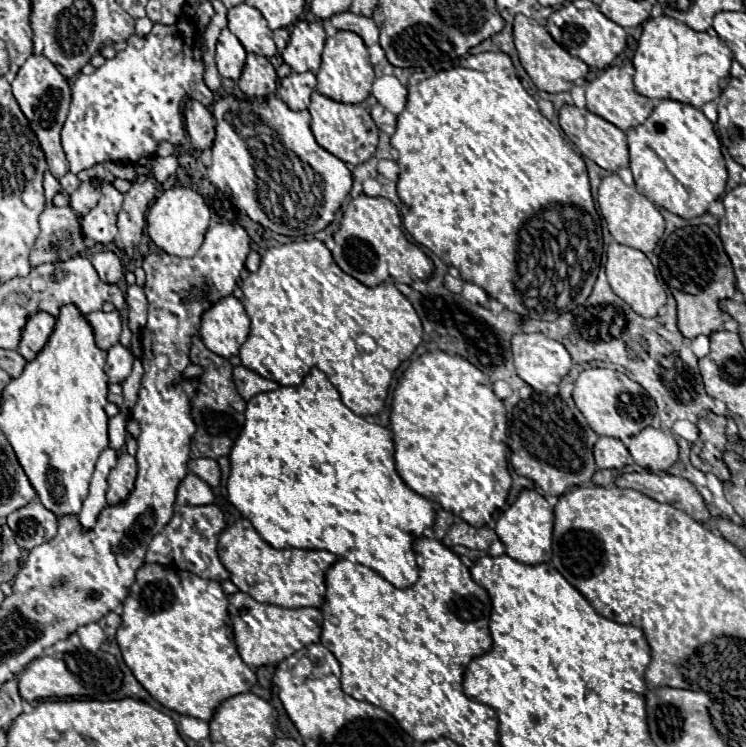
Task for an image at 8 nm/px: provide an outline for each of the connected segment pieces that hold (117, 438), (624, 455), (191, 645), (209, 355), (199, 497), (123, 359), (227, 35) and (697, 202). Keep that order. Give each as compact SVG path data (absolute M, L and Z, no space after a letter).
M118 413L116 417L112 417L108 421L108 435L110 435L110 447L120 451L124 447L124 439L126 439L126 423L128 423L128 415L126 413Z
M600 437L594 445L594 457L598 469L624 469L630 463L630 453L620 439Z
M144 565L136 571L136 581L130 589L130 595L124 599L122 603L122 625L116 633L116 639L118 639L118 645L120 645L120 651L122 651L122 657L126 661L126 665L132 669L134 677L140 681L140 685L158 701L162 703L164 707L172 709L172 711L178 711L180 715L190 715L190 717L196 717L196 719L202 719L202 721L210 721L216 713L216 709L220 707L222 701L234 697L234 695L240 695L240 693L248 693L254 683L256 683L256 673L242 661L242 657L238 655L238 649L236 649L236 643L234 643L234 637L232 637L232 621L230 621L230 615L228 615L228 597L224 595L222 591L222 585L218 581L212 581L212 579L200 579L188 571L180 571L180 569L166 569L162 565Z
M200 337L192 339L190 359L192 363L198 363L204 367L204 375L200 377L196 397L192 399L192 417L196 423L196 433L192 437L192 457L218 459L222 455L230 455L230 449L244 427L244 407L246 407L246 401L236 391L236 385L232 379L232 365L224 357L206 349Z
M188 473L178 485L178 495L176 495L178 505L210 505L212 501L214 501L212 489L194 473Z
M120 341L108 349L108 359L106 359L106 375L110 377L110 383L122 383L130 371L132 371L132 353L128 347L124 347Z
M222 29L216 45L216 67L222 77L232 81L240 79L240 73L246 63L246 51L242 43L228 29Z
M664 99L642 125L628 129L626 137L636 187L644 189L644 195L658 207L682 219L692 219L704 215L710 203L724 195L728 173L720 139L700 109Z

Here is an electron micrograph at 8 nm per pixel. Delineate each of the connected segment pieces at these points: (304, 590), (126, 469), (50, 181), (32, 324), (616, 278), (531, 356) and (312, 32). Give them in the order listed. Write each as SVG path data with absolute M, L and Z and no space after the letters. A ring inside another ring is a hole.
M238 519L234 525L222 531L218 555L224 567L230 571L232 583L242 593L248 593L258 603L272 603L288 609L320 607L326 597L324 575L338 561L338 557L328 551L274 549L260 537L248 519Z
M122 453L118 457L118 465L110 471L110 477L108 477L108 485L110 485L106 491L108 505L116 505L116 503L122 503L124 499L128 499L128 495L132 493L132 487L136 483L136 475L138 475L136 459L128 453Z
M46 171L46 173L44 173L44 193L46 193L46 199L52 199L54 193L58 193L58 191L62 191L58 179L54 179L52 173Z
M50 313L32 315L22 331L22 341L20 341L18 353L26 361L32 361L44 349L44 343L48 343L54 327L56 327L56 319Z
M610 243L608 245L608 253L606 253L608 261L606 261L606 275L608 275L608 283L612 287L612 291L624 299L632 311L636 311L642 317L656 317L660 307L666 305L666 291L662 289L658 277L656 277L656 269L650 263L650 259L632 247L624 247L620 243Z
M520 333L512 337L514 367L537 393L543 393L552 383L560 383L572 369L572 359L566 347L542 333Z
M296 21L290 33L290 41L282 53L282 59L294 73L318 71L326 33L320 21Z

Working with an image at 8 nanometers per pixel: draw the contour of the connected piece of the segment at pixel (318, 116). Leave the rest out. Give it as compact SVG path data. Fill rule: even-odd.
M318 91L312 93L312 101L308 107L310 115L312 115L312 133L316 137L316 143L320 147L324 147L328 153L332 153L334 157L338 157L340 161L358 167L362 163L366 163L378 147L378 127L372 121L370 113L362 107L362 105L346 105L346 103L338 103L332 101L324 95L320 95Z

